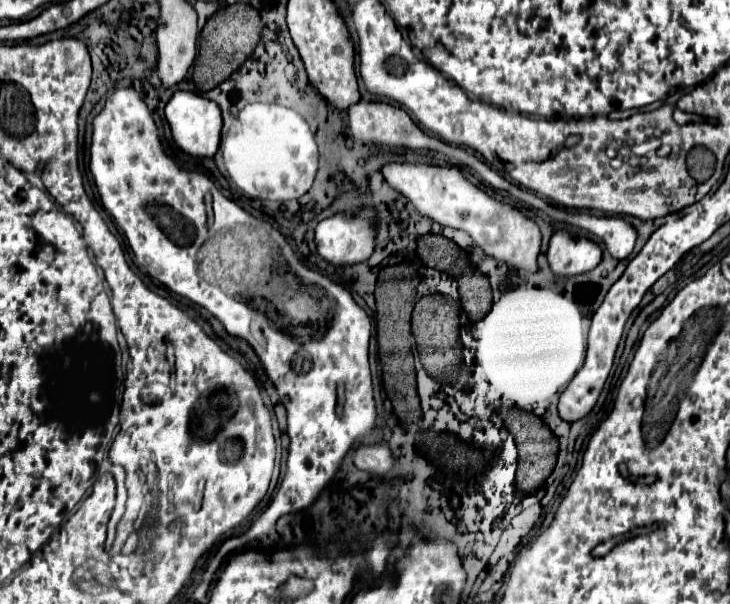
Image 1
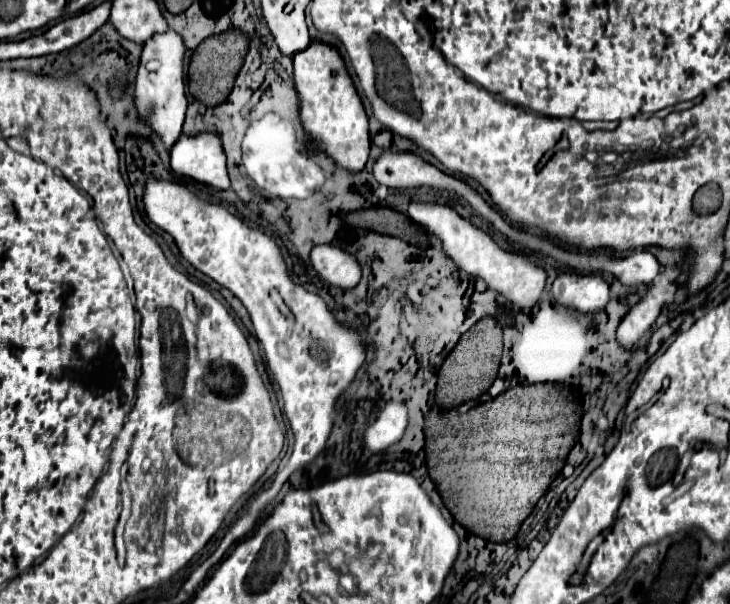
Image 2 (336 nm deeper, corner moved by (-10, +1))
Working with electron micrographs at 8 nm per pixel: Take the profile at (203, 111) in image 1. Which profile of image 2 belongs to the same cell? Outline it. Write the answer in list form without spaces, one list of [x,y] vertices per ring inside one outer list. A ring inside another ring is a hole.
[[[196,133],[178,137],[170,149],[170,165],[178,175],[188,175],[216,189],[228,189],[226,153],[216,133]]]

